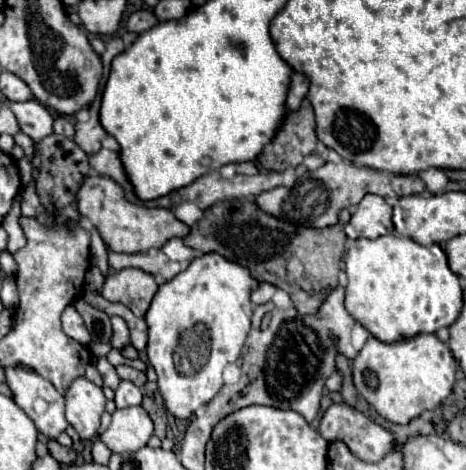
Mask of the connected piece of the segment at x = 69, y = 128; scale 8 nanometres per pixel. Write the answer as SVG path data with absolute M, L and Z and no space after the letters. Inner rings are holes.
M58 116L54 120L54 132L72 138L74 136L74 120L70 116Z

